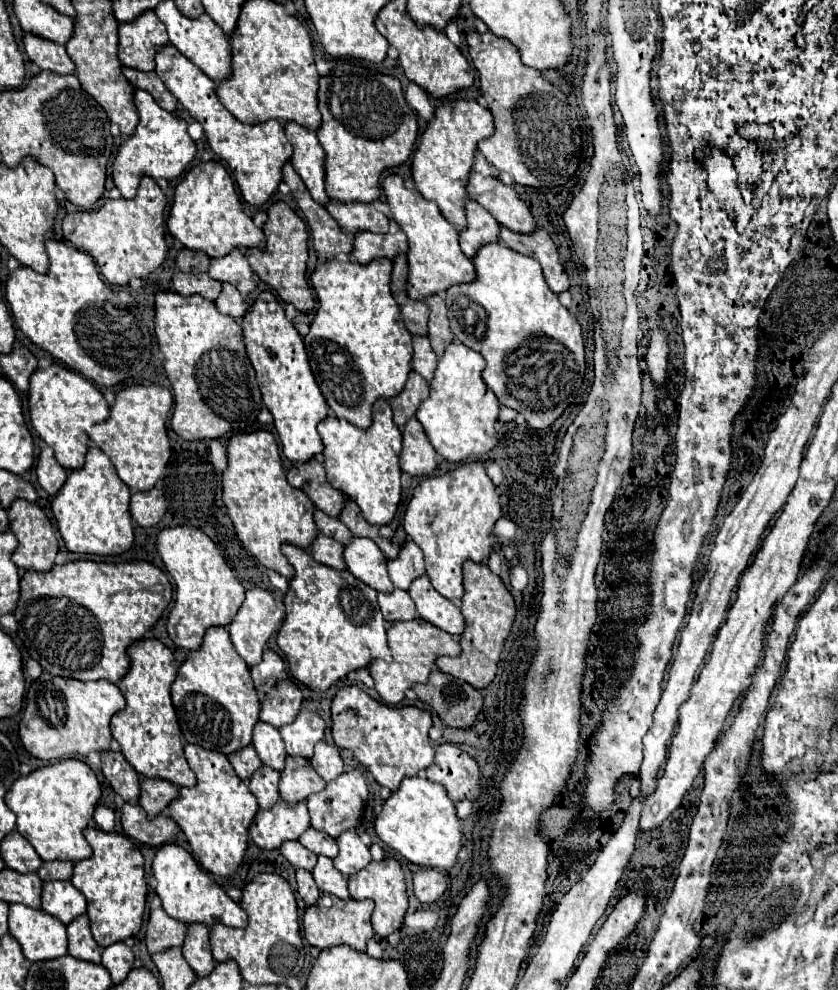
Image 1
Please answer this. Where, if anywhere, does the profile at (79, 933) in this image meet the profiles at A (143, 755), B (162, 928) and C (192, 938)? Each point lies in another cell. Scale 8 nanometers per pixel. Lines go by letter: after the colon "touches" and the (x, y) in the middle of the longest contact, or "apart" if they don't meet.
A: apart
B: apart
C: apart

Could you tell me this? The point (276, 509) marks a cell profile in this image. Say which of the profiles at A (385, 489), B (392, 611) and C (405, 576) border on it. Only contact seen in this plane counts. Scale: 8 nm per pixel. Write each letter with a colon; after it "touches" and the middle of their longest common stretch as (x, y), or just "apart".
A: apart
B: apart
C: apart

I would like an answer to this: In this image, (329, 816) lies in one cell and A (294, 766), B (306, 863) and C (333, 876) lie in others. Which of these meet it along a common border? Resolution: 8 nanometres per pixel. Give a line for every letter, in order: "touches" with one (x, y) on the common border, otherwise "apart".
A: touches (316, 792)
B: apart
C: apart

